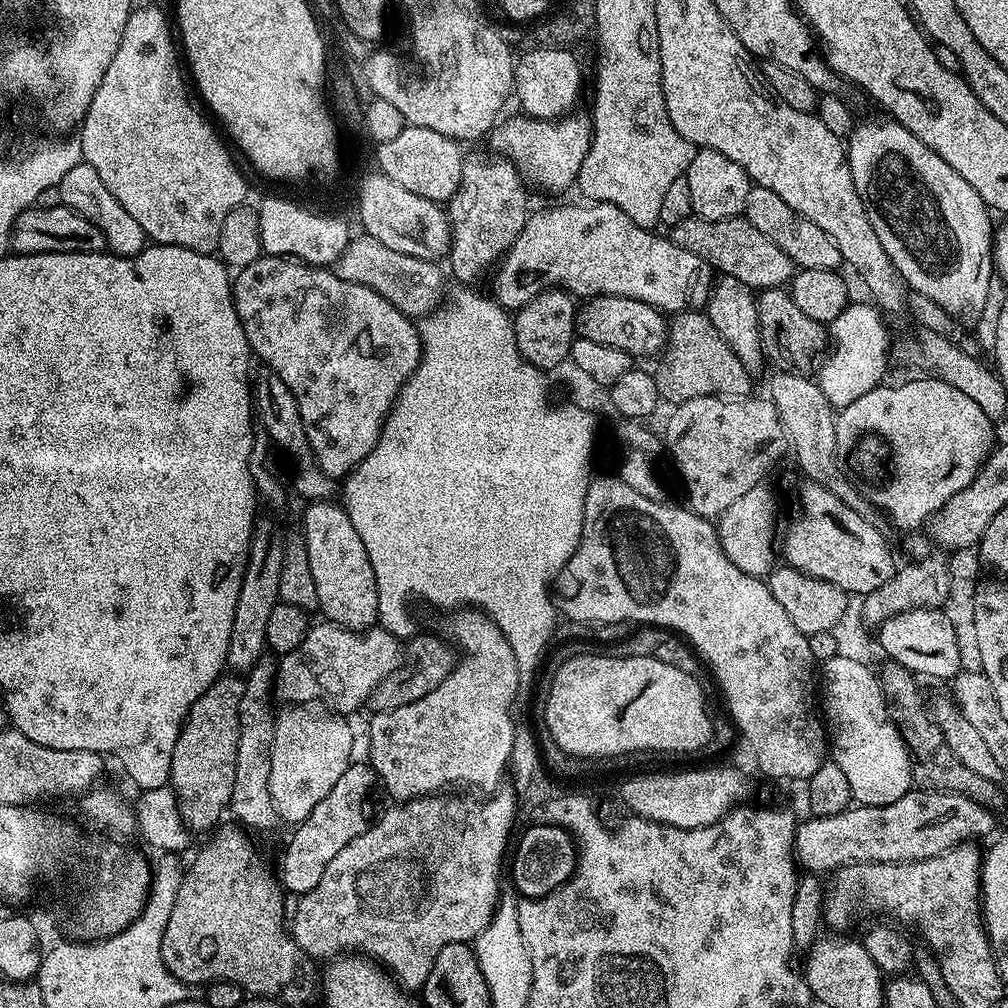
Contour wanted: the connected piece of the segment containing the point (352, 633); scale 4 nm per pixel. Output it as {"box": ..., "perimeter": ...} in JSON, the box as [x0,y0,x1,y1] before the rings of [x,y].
{"box":[274,622,402,714],"perimeter":[[[323,622],[313,623],[308,629],[306,638],[294,650],[283,653],[276,664],[276,678],[274,681],[275,695],[281,696],[288,706],[312,706],[321,704],[332,714],[348,714],[355,708],[364,708],[372,691],[383,682],[395,668],[402,663],[402,644],[397,637],[388,633],[384,628],[373,626],[363,630],[343,628],[340,624]]]}

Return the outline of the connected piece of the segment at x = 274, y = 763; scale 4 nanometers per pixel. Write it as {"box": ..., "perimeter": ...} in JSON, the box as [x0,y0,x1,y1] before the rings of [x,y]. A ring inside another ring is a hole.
{"box":[270,710,353,826],"perimeter":[[[284,710],[284,712],[275,717],[276,729],[272,739],[272,757],[270,758],[270,798],[274,802],[274,810],[281,821],[284,820],[289,826],[295,826],[302,823],[330,794],[334,782],[346,774],[349,764],[353,763],[352,756],[352,728],[347,724],[344,718],[329,718],[324,716],[311,716],[308,710]]]}

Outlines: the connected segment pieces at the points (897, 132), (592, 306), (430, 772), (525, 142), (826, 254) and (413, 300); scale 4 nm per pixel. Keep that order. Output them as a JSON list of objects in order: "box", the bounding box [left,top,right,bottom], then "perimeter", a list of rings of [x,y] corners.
[{"box":[846,118,994,326],"perimeter":[[[891,118],[864,120],[853,127],[846,140],[848,165],[854,178],[854,186],[866,206],[870,226],[878,234],[878,242],[892,259],[892,264],[902,274],[909,289],[926,294],[953,320],[968,326],[984,312],[988,295],[994,284],[994,219],[988,205],[982,202],[978,190],[962,178],[934,150],[930,150],[906,126]]]},{"box":[574,294,670,358],"perimeter":[[[601,294],[585,299],[579,305],[574,323],[579,339],[602,342],[602,346],[614,346],[633,358],[663,353],[670,339],[670,324],[665,313],[634,298]]]},{"box":[368,610,522,802],"perimeter":[[[460,610],[455,616],[451,639],[463,655],[457,659],[456,667],[449,676],[437,688],[430,690],[426,698],[418,698],[418,702],[410,702],[389,712],[377,712],[368,724],[370,763],[382,788],[384,784],[385,790],[396,802],[432,798],[443,793],[440,792],[443,788],[452,788],[455,784],[484,792],[480,794],[492,794],[501,787],[500,779],[503,776],[505,779],[509,771],[511,748],[518,725],[516,720],[512,721],[512,703],[522,691],[514,650],[510,650],[510,642],[506,642],[502,630],[498,630],[495,622],[483,612]]]},{"box":[495,114,592,188],"perimeter":[[[519,114],[505,119],[495,133],[499,151],[507,156],[529,181],[544,188],[564,188],[580,175],[580,167],[592,145],[592,121],[587,115],[569,115],[559,120],[538,120]]]},{"box":[743,186,841,270],"perimeter":[[[759,186],[752,187],[746,198],[743,215],[754,226],[758,226],[758,230],[762,230],[762,234],[766,234],[766,238],[770,238],[770,242],[774,242],[774,246],[786,250],[789,258],[800,268],[836,270],[841,267],[840,251],[830,238],[830,234],[826,234],[818,226],[814,226],[814,222],[810,222],[804,216],[799,216],[793,208],[786,206],[786,202],[782,202],[782,198],[778,198],[778,194],[774,194],[774,190],[766,190]]]},{"box":[334,234,446,312],"perimeter":[[[367,234],[359,235],[353,235],[349,239],[348,244],[342,250],[342,254],[336,259],[334,271],[338,278],[342,278],[346,282],[361,284],[378,294],[382,294],[382,298],[386,298],[386,302],[393,304],[399,312],[404,309],[404,306],[424,306],[424,302],[434,306],[434,300],[442,300],[442,298],[434,298],[434,294],[443,297],[446,292],[444,276],[440,273],[439,267],[441,265],[439,263],[414,258],[410,254],[402,254],[398,250],[390,250],[390,246],[382,246],[382,242],[378,242],[372,236]]]}]

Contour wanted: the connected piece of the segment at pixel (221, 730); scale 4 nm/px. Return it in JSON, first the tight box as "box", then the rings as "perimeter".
{"box":[170,674,244,833],"perimeter":[[[240,674],[217,676],[206,694],[194,702],[180,728],[170,762],[170,787],[176,793],[183,821],[193,833],[206,831],[232,803],[244,681]]]}

